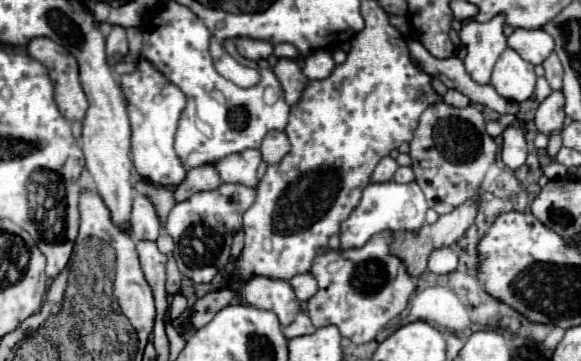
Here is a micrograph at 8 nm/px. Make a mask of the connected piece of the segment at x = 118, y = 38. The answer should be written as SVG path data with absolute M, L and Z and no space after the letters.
M113 26L107 36L107 60L109 64L119 64L127 56L127 34L123 26Z

